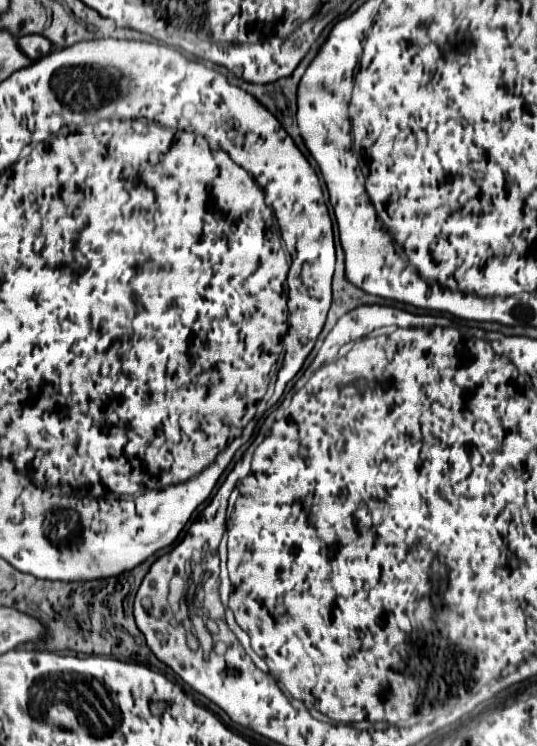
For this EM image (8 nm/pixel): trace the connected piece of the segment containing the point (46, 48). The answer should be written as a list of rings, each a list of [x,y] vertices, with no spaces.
[[[29,34],[29,36],[17,38],[17,46],[33,62],[51,52],[51,42],[47,38],[43,38],[43,36],[39,36],[39,34]]]

